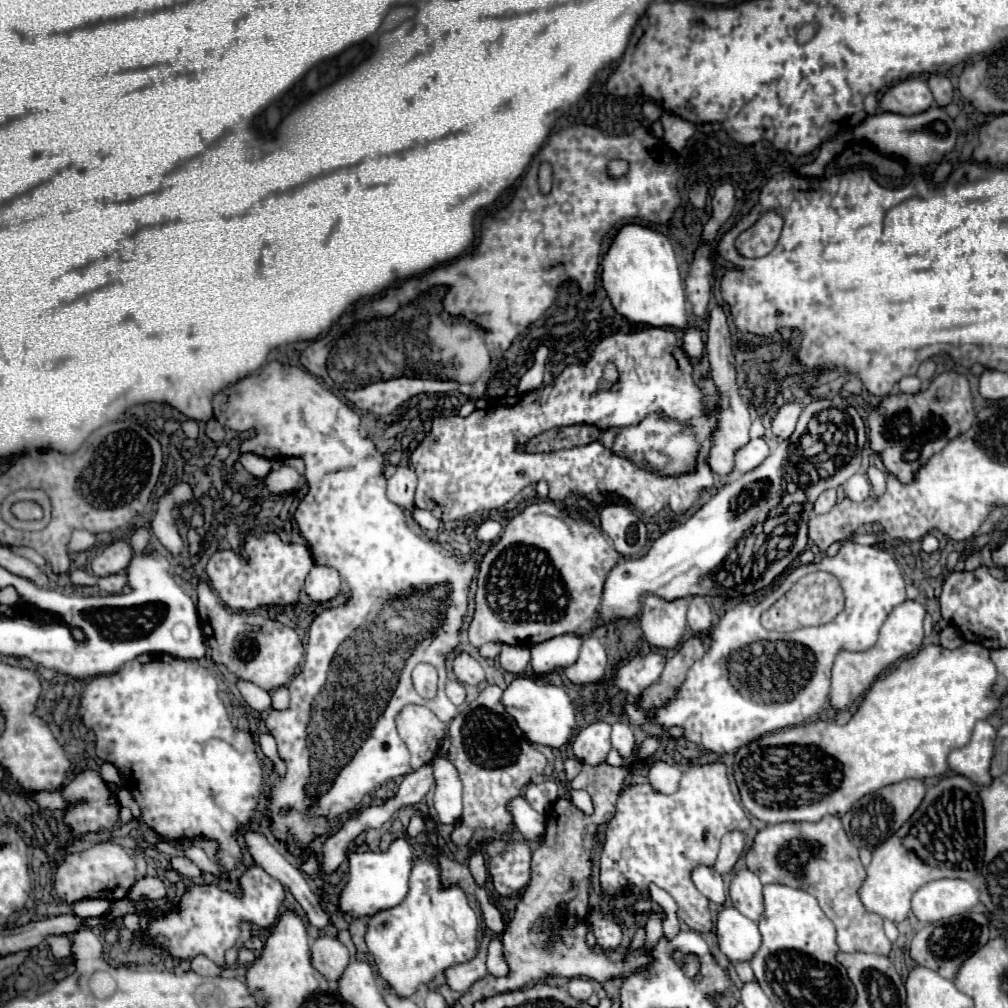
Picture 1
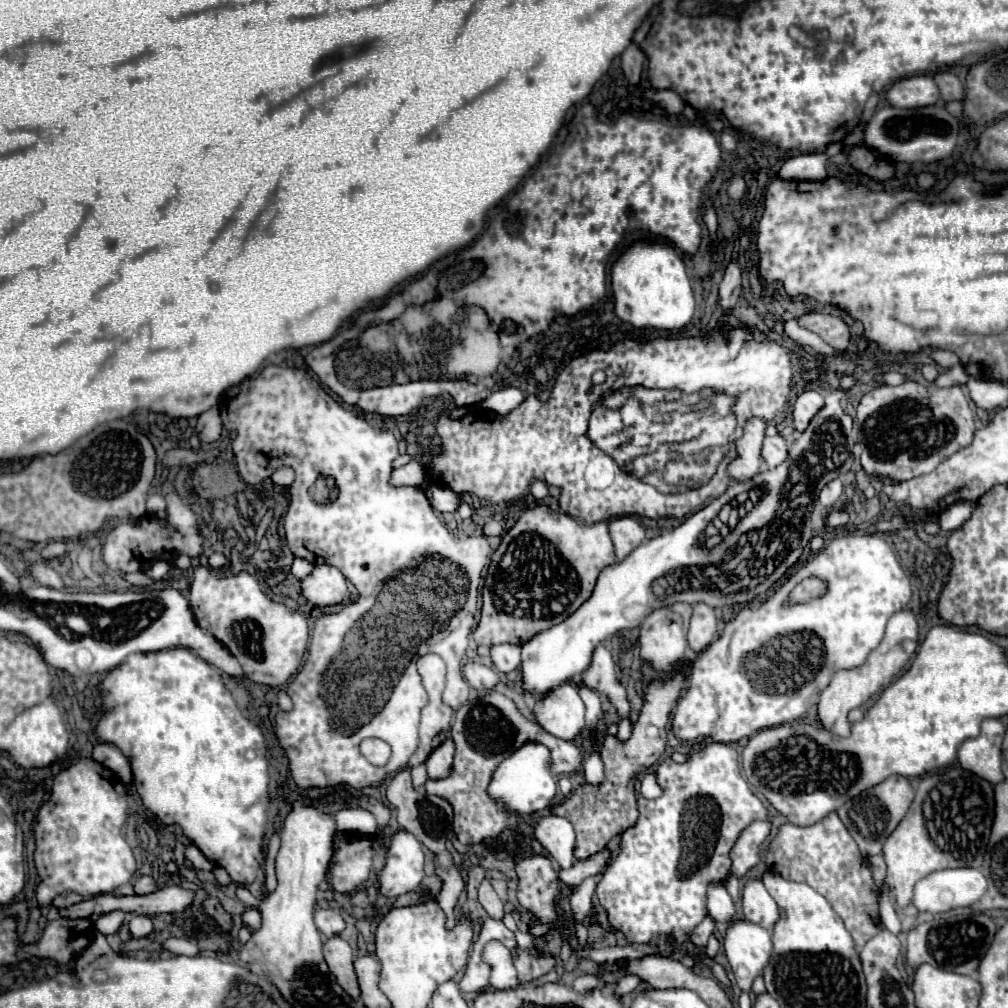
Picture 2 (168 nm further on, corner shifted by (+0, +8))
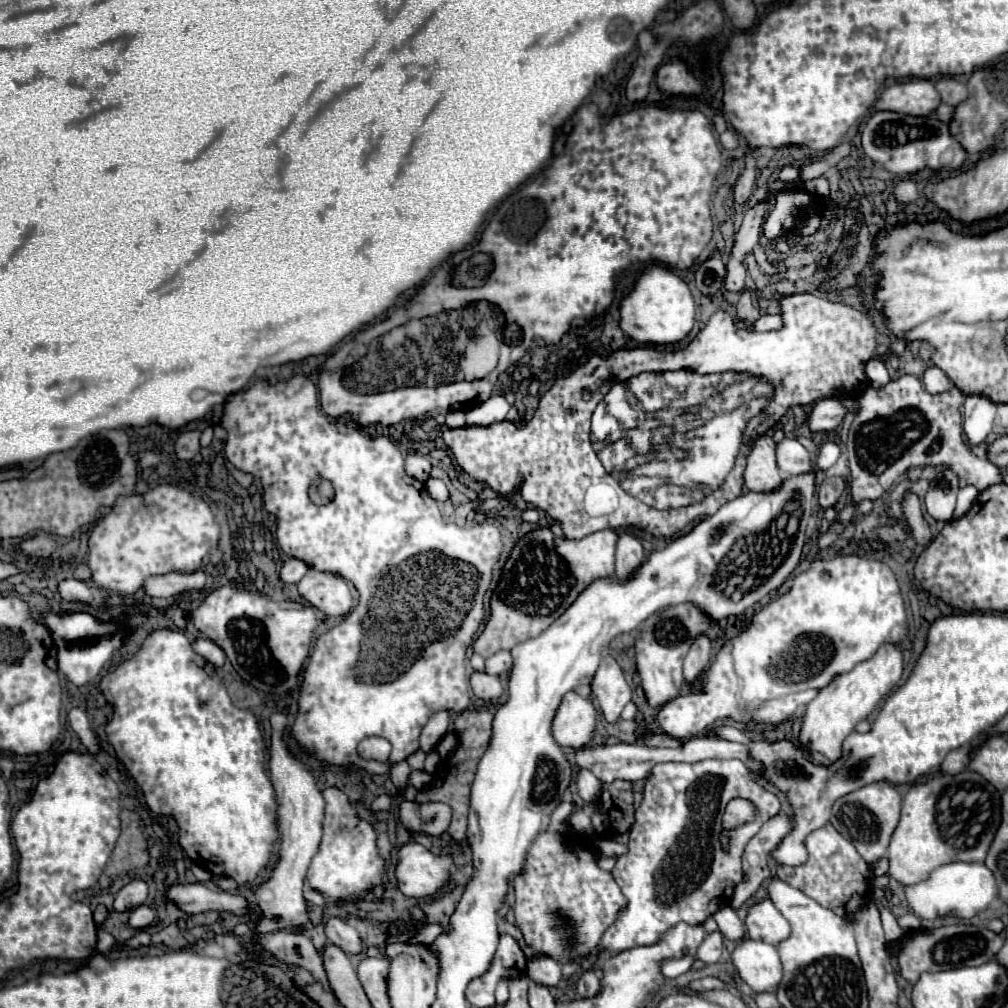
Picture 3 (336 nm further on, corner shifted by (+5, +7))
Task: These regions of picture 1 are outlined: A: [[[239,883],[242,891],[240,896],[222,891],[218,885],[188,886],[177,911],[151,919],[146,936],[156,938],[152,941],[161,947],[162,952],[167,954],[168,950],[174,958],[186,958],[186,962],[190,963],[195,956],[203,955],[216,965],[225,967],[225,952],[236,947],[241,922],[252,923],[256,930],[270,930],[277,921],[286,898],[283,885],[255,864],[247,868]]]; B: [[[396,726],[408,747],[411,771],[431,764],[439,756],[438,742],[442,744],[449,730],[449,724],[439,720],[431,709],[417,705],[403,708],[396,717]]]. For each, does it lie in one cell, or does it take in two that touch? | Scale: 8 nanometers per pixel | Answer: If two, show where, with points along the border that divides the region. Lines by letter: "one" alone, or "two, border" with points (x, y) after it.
A: one
B: one

